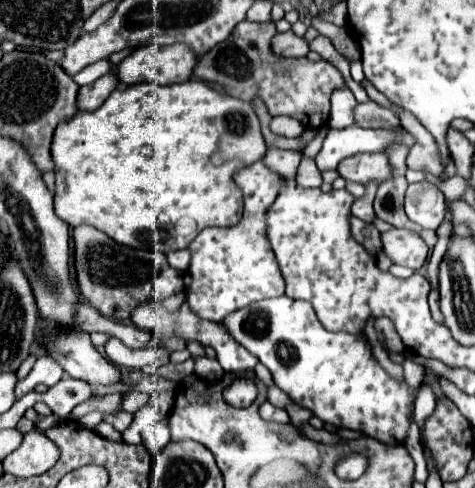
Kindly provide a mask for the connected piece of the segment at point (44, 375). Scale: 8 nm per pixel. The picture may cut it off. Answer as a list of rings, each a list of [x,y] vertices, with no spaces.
[[[40,356],[40,358],[36,360],[32,372],[30,372],[24,380],[20,380],[20,382],[16,384],[16,396],[18,396],[18,398],[24,396],[26,392],[34,390],[34,386],[38,386],[38,384],[54,386],[56,382],[62,380],[62,376],[64,376],[64,370],[62,370],[52,358]]]

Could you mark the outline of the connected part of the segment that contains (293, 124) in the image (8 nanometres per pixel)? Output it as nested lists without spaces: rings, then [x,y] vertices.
[[[276,116],[276,118],[272,118],[272,122],[270,122],[270,130],[272,130],[274,134],[294,138],[294,136],[300,136],[300,134],[304,132],[304,126],[300,126],[300,122],[296,122],[294,118]]]

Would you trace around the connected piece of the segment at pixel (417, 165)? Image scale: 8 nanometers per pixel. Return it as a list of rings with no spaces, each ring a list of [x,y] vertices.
[[[400,110],[400,122],[412,136],[416,136],[416,144],[410,148],[406,158],[406,166],[410,170],[428,172],[440,180],[446,180],[444,166],[440,162],[440,152],[436,140],[432,140],[432,134],[428,134],[428,130],[408,110]]]

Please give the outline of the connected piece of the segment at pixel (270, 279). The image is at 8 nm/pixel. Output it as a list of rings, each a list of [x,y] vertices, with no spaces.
[[[260,160],[240,170],[234,180],[244,192],[242,220],[232,228],[202,230],[190,244],[192,262],[184,274],[186,302],[190,310],[198,314],[198,318],[208,318],[210,322],[220,322],[226,314],[256,300],[284,296],[284,278],[278,268],[276,256],[272,254],[266,236],[266,218],[262,216],[278,196],[280,178]]]

